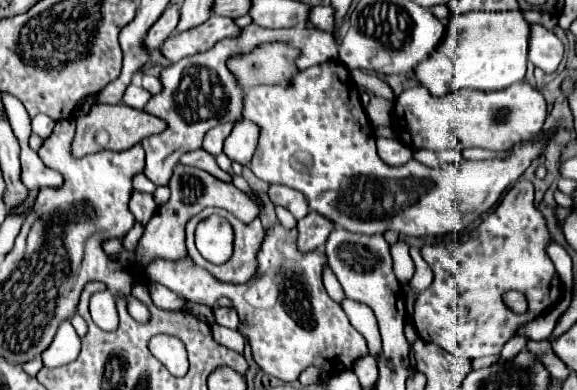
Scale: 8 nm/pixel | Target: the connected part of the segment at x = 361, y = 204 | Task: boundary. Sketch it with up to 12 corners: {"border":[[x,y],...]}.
{"border":[[338,60],[248,90],[250,170],[356,234],[466,230],[508,160],[388,166]]}

